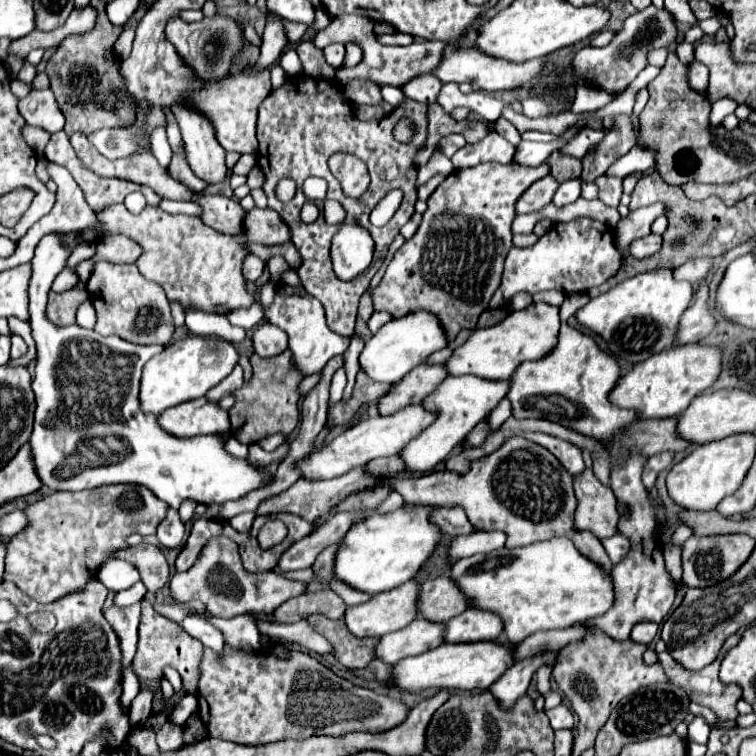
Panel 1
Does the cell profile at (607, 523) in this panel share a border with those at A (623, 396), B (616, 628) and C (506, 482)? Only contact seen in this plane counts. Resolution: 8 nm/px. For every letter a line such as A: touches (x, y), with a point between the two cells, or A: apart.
A: apart
B: touches (614, 494)
C: touches (574, 514)

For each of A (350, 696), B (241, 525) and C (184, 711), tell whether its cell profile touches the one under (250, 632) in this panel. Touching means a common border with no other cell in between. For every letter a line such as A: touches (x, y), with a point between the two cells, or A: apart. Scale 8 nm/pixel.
A: touches (241, 649)
B: apart
C: apart

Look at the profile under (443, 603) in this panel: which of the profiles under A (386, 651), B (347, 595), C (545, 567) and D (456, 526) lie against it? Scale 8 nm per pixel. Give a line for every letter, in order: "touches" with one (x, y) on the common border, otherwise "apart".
A: touches (431, 620)
B: apart
C: touches (459, 589)
D: apart

